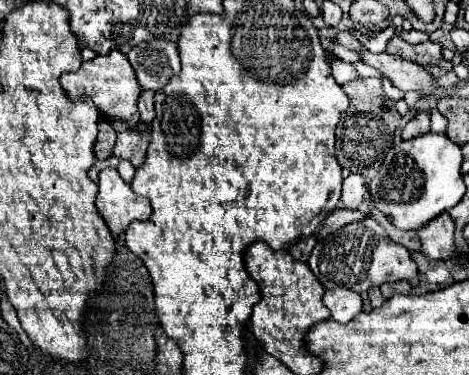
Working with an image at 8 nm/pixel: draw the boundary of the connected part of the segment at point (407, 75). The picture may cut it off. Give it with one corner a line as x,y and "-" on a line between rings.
363,50
363,62
377,68
383,76
387,76
393,82
393,86
401,88
403,92
413,90
413,92
419,92
421,96
425,96
425,94
433,94
437,88
431,74
423,66
419,66
411,60
395,58
387,52
373,54
369,50

